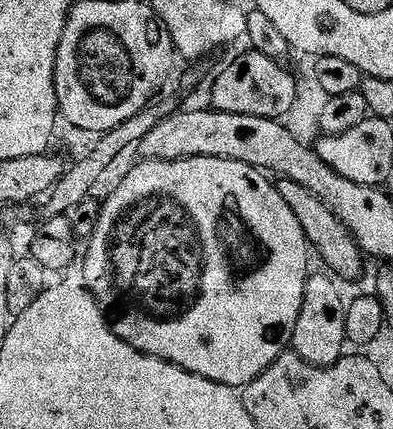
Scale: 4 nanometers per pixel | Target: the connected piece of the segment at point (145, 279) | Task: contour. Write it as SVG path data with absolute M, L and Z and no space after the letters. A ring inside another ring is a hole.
M185 158L184 160L143 160L136 168L131 168L123 176L123 181L108 194L107 200L102 201L100 216L97 218L96 228L87 241L87 257L83 260L82 281L93 294L99 307L109 317L117 338L129 342L139 352L147 356L155 356L158 360L167 360L170 364L184 368L187 372L197 374L206 380L224 384L236 390L246 389L259 375L277 358L291 348L293 330L297 330L297 318L301 314L301 302L305 298L305 286L309 269L307 269L307 250L309 243L306 234L300 231L297 218L292 215L291 208L282 200L276 191L274 183L267 184L268 177L261 174L260 169L249 166L245 162L233 162L229 158ZM232 200L245 216L249 233L257 241L258 247L267 251L265 259L258 265L255 272L243 279L236 279L233 264L227 260L223 249L215 240L218 232L219 215L224 203Z

